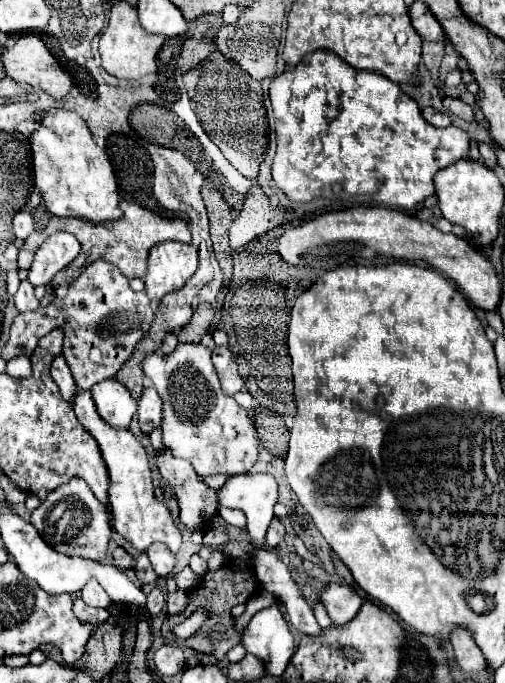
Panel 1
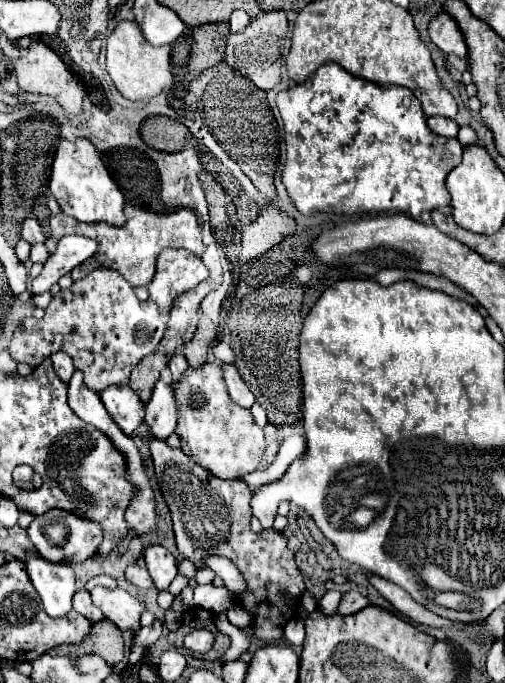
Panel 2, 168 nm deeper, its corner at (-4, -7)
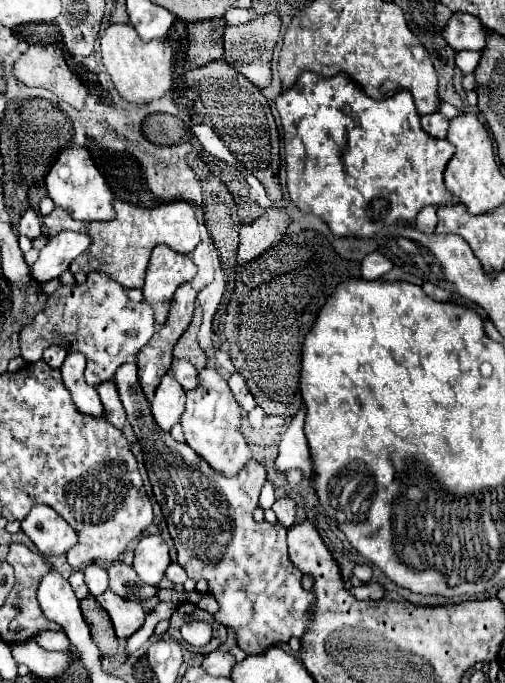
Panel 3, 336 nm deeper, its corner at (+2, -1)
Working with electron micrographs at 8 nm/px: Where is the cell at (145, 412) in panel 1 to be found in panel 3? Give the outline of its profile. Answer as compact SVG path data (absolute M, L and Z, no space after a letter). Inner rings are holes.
M165 376L155 392L155 398L151 400L153 418L165 432L169 432L181 420L183 410L185 410L185 390L173 376Z

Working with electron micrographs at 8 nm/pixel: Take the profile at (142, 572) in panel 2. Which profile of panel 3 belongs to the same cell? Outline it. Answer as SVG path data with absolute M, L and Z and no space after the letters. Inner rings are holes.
M113 562L107 568L109 574L109 588L121 596L121 598L135 598L135 600L147 600L157 596L157 588L141 582L135 574L135 570L123 562Z

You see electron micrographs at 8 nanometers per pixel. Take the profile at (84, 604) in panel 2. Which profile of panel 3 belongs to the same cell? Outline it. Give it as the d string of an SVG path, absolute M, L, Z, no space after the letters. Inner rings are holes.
M83 572L71 574L71 576L69 576L69 584L71 584L71 588L73 588L73 592L75 592L75 596L77 596L79 600L85 598L85 596L89 596L89 588L87 588L87 584L85 584L85 580L83 580Z

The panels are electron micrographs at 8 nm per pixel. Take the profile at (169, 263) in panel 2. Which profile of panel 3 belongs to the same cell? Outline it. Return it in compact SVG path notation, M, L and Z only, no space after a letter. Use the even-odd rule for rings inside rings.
M165 244L155 246L147 266L143 298L149 306L153 306L157 324L163 324L167 320L169 302L175 290L181 284L189 282L193 274L197 274L197 268L193 266L189 256L177 254Z

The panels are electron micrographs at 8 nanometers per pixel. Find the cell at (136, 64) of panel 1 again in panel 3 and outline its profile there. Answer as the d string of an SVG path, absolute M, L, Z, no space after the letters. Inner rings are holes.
M113 24L101 36L101 56L111 80L125 102L147 104L151 100L163 98L173 86L173 68L171 68L171 46L167 40L143 42L131 24Z

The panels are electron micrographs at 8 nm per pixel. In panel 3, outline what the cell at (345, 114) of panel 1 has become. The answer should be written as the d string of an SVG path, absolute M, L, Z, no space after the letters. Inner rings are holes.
M305 72L275 104L283 124L289 196L301 212L321 218L335 236L371 238L373 232L379 232L379 222L381 226L391 226L399 220L413 222L421 208L451 202L453 194L443 184L443 172L455 154L455 146L421 132L419 114L407 90L373 102L365 98L349 78L341 78L341 74L337 78L321 78L313 72Z

